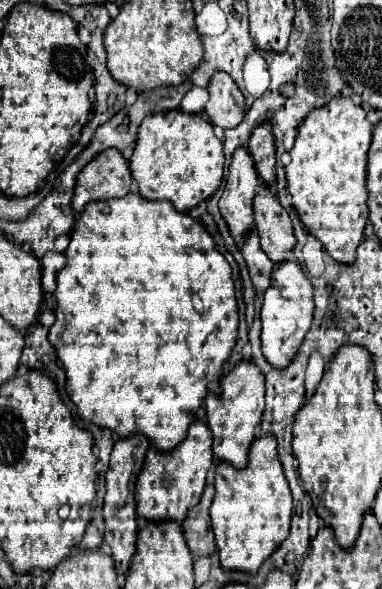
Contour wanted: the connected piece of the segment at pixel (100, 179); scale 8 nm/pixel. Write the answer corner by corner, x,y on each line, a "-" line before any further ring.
105,149
79,173
73,209
81,213
91,201
125,197
129,193
131,181
133,177
123,155
117,149

